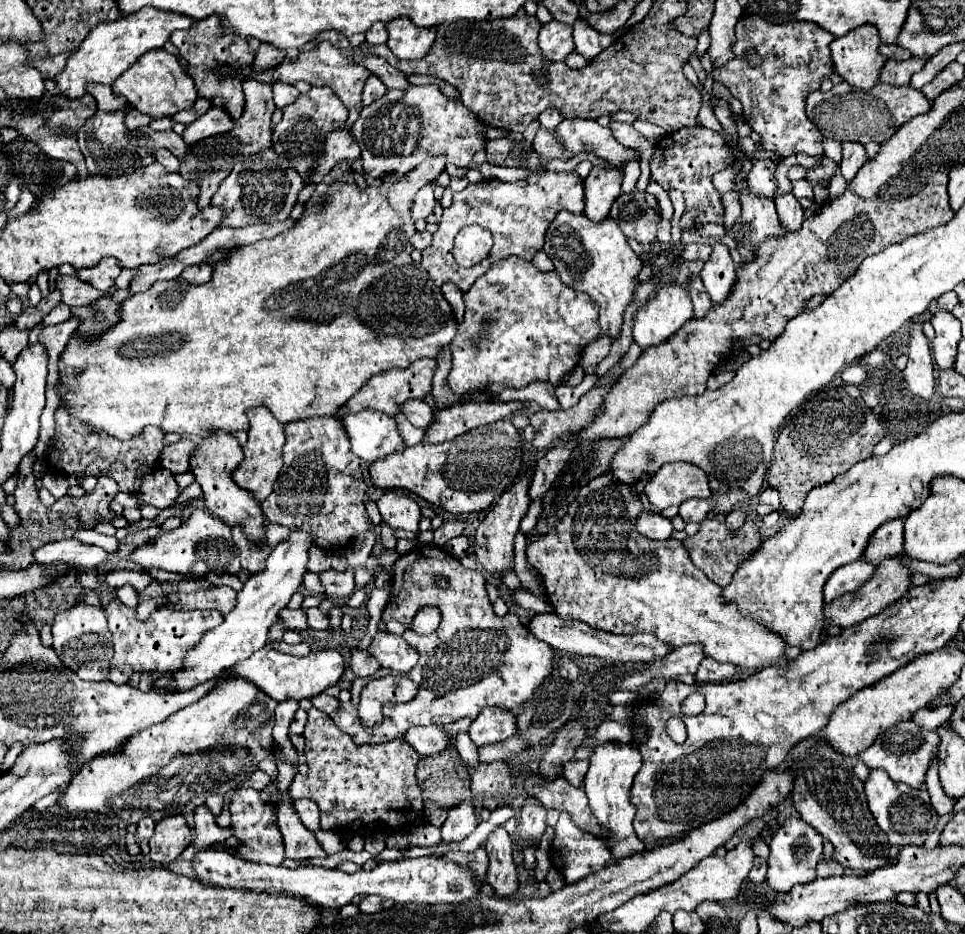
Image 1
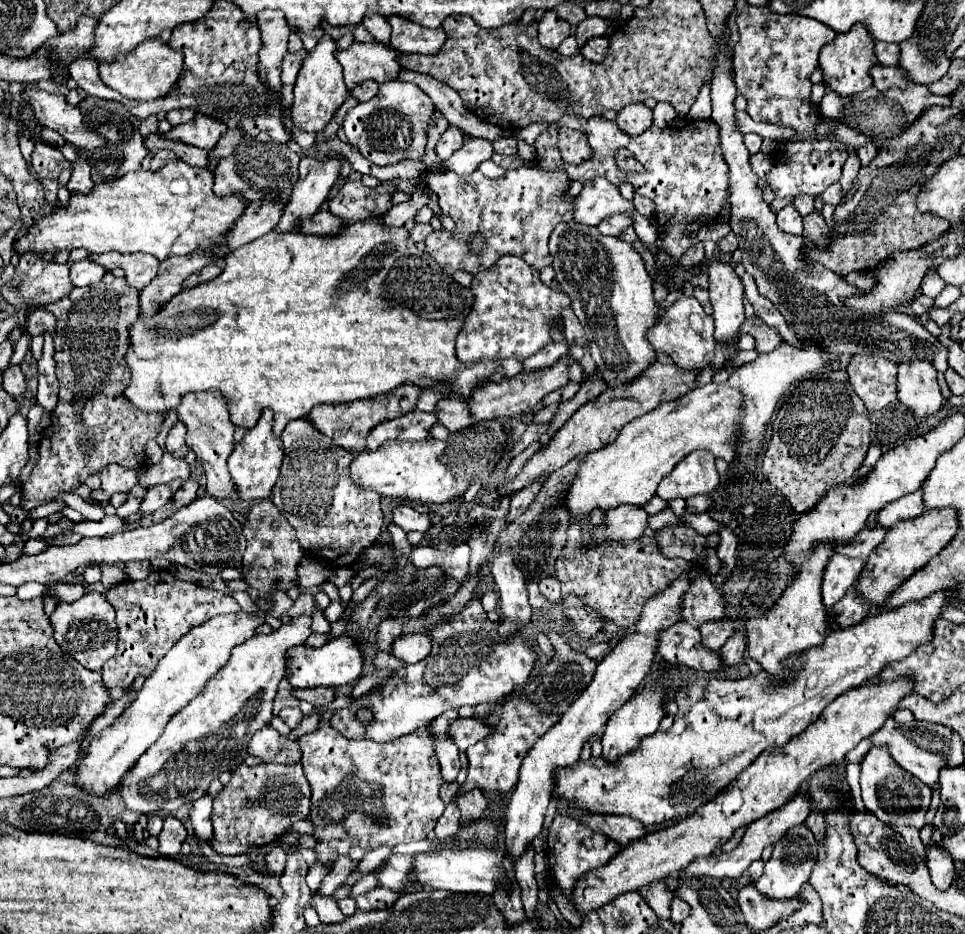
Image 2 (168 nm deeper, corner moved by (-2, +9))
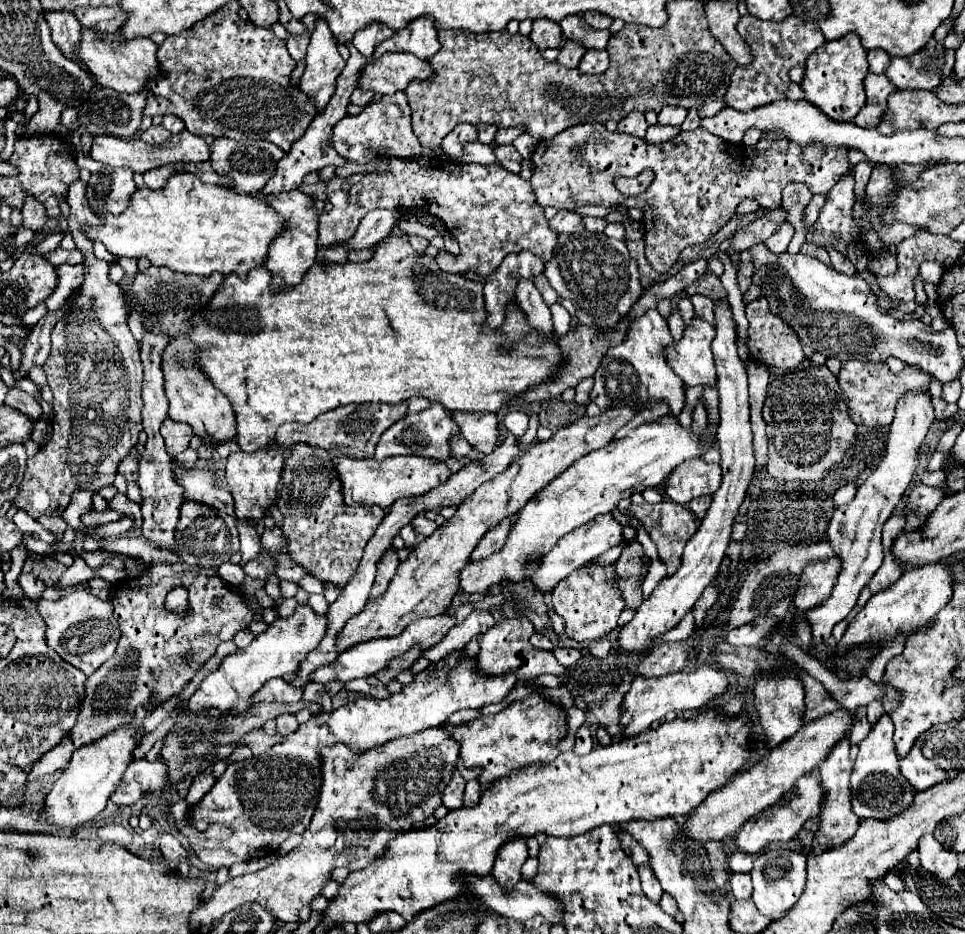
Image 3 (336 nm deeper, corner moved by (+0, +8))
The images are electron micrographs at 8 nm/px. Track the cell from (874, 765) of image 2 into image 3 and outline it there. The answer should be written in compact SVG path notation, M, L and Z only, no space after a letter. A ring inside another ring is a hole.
M882 715L880 721L872 727L870 735L860 743L860 753L854 763L854 773L852 773L852 783L850 783L854 813L858 813L860 819L866 819L866 817L890 819L902 813L914 801L914 789L906 781L906 777L902 777L896 765L896 761L900 759L898 759L892 735L894 735L894 725L890 721L890 715Z

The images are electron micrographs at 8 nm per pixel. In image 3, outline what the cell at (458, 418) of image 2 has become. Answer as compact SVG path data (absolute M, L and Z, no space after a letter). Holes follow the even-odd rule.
M450 413L454 423L460 427L460 435L474 447L478 447L482 453L492 453L498 441L498 417L494 413Z

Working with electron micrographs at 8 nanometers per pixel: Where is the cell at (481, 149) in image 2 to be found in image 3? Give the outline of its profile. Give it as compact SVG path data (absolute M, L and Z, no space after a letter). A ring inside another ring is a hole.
M498 129L494 145L498 147L498 145L504 145L504 143L512 143L522 133L524 133L524 129Z

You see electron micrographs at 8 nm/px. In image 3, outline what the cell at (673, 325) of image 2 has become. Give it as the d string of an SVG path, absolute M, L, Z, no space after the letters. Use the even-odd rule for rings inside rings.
M694 317L692 323L686 325L682 339L666 345L666 349L664 349L666 361L672 367L672 371L684 381L684 385L688 385L688 387L704 385L706 387L706 385L716 383L716 367L714 367L714 357L712 357L712 349L710 349L712 339L714 339L714 325L706 323L700 317Z

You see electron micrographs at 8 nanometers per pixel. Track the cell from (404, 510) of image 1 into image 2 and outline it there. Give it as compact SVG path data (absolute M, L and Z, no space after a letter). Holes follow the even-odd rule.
M398 506L398 508L394 510L392 520L394 520L394 524L398 524L404 532L410 532L410 530L426 532L426 530L432 526L428 514L420 514L420 512L416 512L414 508L410 508L410 506Z

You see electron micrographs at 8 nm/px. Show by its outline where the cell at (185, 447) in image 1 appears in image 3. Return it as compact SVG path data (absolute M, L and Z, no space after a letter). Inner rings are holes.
M166 419L160 429L164 441L166 441L166 451L170 457L176 457L184 449L188 449L188 443L192 439L192 429L186 423L178 423L172 419Z

